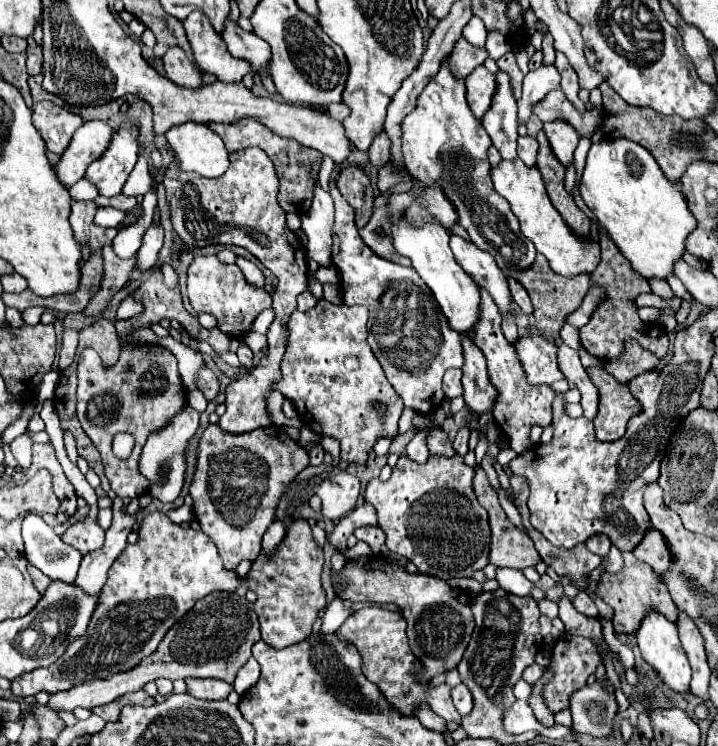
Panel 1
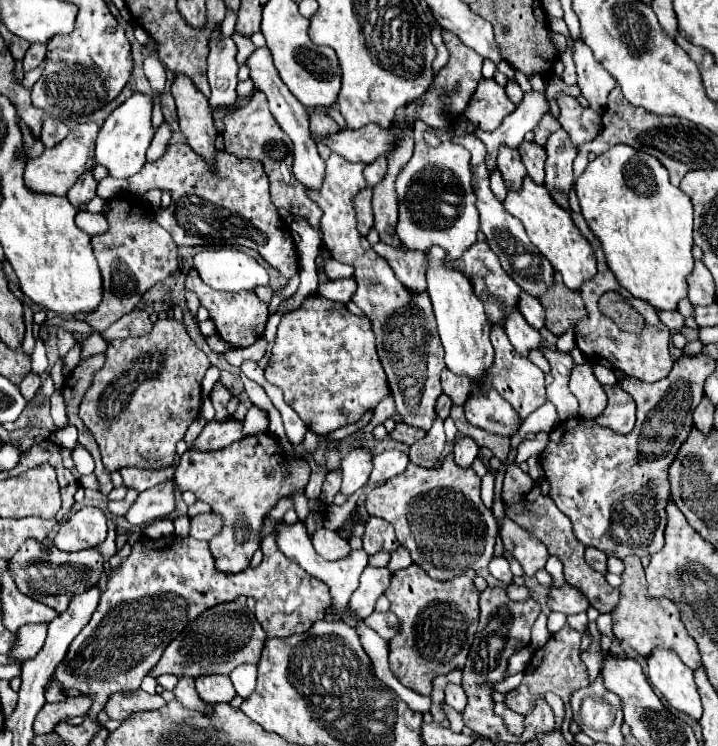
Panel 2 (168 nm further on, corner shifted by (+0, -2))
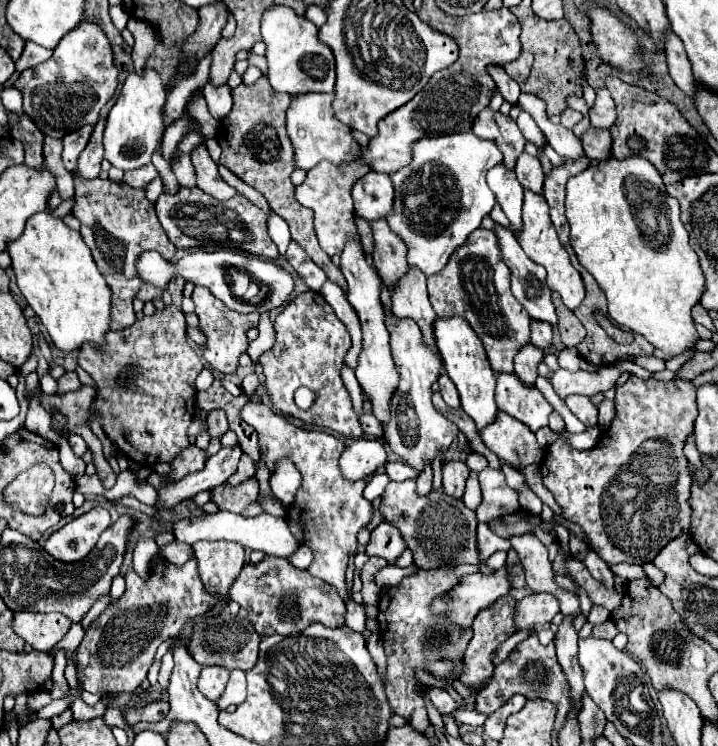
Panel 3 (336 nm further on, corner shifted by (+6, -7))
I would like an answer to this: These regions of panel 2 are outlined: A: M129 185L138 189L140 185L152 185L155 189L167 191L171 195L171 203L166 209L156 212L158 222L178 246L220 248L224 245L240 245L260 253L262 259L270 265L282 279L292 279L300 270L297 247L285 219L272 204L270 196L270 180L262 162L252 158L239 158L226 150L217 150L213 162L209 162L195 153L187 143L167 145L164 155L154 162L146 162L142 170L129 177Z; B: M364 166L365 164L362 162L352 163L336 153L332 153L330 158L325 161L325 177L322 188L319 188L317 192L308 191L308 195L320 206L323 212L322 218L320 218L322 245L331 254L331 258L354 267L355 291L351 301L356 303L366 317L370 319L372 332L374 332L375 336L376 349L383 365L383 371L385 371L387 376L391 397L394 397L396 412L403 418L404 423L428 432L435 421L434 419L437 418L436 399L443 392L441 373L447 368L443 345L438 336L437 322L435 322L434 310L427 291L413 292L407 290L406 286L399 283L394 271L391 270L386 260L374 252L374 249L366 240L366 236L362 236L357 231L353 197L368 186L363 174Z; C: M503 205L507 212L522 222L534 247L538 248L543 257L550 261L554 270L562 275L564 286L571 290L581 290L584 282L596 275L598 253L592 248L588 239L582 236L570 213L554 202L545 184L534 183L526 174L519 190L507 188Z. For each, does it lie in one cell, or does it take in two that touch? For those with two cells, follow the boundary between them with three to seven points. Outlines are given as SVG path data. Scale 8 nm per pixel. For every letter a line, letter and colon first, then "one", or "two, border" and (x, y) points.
A: one
B: one
C: one

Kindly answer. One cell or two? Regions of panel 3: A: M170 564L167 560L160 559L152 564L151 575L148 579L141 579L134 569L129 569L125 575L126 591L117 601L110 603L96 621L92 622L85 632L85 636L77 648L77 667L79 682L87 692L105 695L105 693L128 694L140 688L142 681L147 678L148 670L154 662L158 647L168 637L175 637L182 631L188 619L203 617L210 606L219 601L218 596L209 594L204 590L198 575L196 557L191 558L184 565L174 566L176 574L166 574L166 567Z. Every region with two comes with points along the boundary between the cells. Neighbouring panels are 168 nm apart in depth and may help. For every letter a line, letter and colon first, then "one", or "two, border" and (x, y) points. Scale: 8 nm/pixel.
A: one

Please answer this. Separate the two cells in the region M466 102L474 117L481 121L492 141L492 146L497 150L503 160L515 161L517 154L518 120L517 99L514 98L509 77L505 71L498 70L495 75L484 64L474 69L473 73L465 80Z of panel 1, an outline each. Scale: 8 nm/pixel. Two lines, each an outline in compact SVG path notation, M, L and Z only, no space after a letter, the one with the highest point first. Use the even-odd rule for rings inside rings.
M484 64L474 69L465 80L466 102L478 121L490 110L498 82Z
M505 71L495 73L498 88L490 110L482 118L483 127L503 160L515 161L517 154L518 120L517 99L514 98L509 77Z

